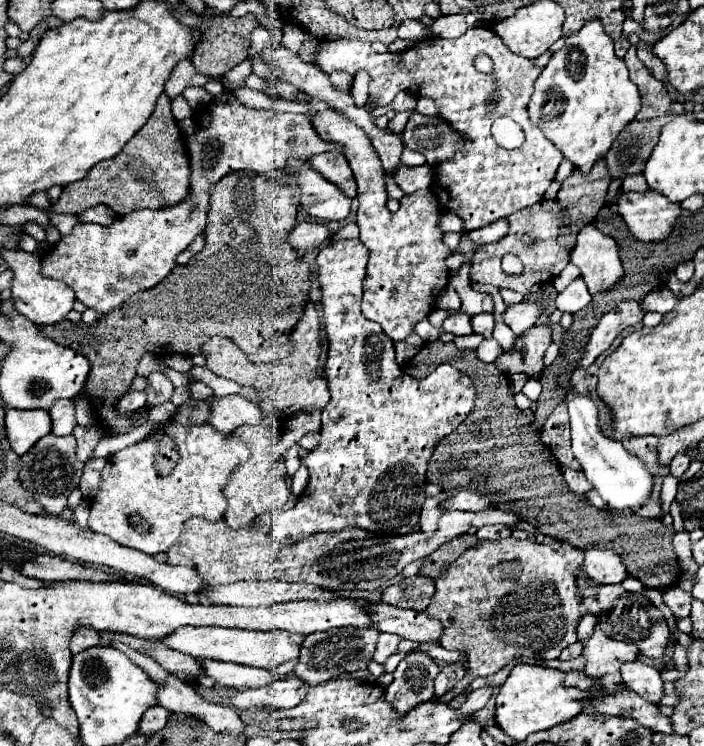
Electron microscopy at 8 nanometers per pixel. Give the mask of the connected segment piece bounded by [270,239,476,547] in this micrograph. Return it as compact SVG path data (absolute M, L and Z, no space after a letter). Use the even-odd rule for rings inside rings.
M344 239L328 243L318 253L318 281L322 285L324 325L330 343L324 375L330 383L332 399L322 409L322 441L304 457L310 481L290 511L276 513L272 521L272 537L290 547L304 537L322 531L340 531L360 527L376 535L406 535L416 529L420 511L426 499L426 469L428 459L442 437L452 433L470 413L476 401L476 389L470 377L462 375L452 365L440 365L426 379L406 375L394 357L394 343L382 327L366 319L360 311L362 279L366 275L368 251L358 239Z

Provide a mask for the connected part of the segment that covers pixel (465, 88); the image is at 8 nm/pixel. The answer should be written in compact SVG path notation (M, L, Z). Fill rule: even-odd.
M472 27L458 39L430 37L402 53L376 53L370 43L362 39L322 41L314 63L324 73L346 71L354 77L366 71L370 75L368 99L378 107L386 107L400 91L430 97L436 103L438 115L460 133L464 141L464 147L436 169L438 203L464 221L464 231L486 227L542 201L544 191L554 181L556 169L564 159L528 117L528 101L542 67L536 67L532 59L512 53L492 29ZM480 53L488 55L494 63L488 75L474 67L474 59ZM490 93L498 93L498 101L492 109L486 109ZM498 117L516 119L526 135L522 147L512 151L498 147L490 135L490 125Z

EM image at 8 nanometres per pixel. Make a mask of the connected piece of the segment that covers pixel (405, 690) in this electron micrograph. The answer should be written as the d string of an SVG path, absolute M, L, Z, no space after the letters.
M412 653L400 661L394 681L386 687L386 699L398 716L434 699L434 679L438 665L424 653Z

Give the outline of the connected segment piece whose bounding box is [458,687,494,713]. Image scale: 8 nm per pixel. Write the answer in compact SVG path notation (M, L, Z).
M480 687L480 689L472 691L458 711L464 711L464 713L476 713L476 711L480 711L482 707L486 707L488 699L492 697L492 691L494 691L494 687Z

